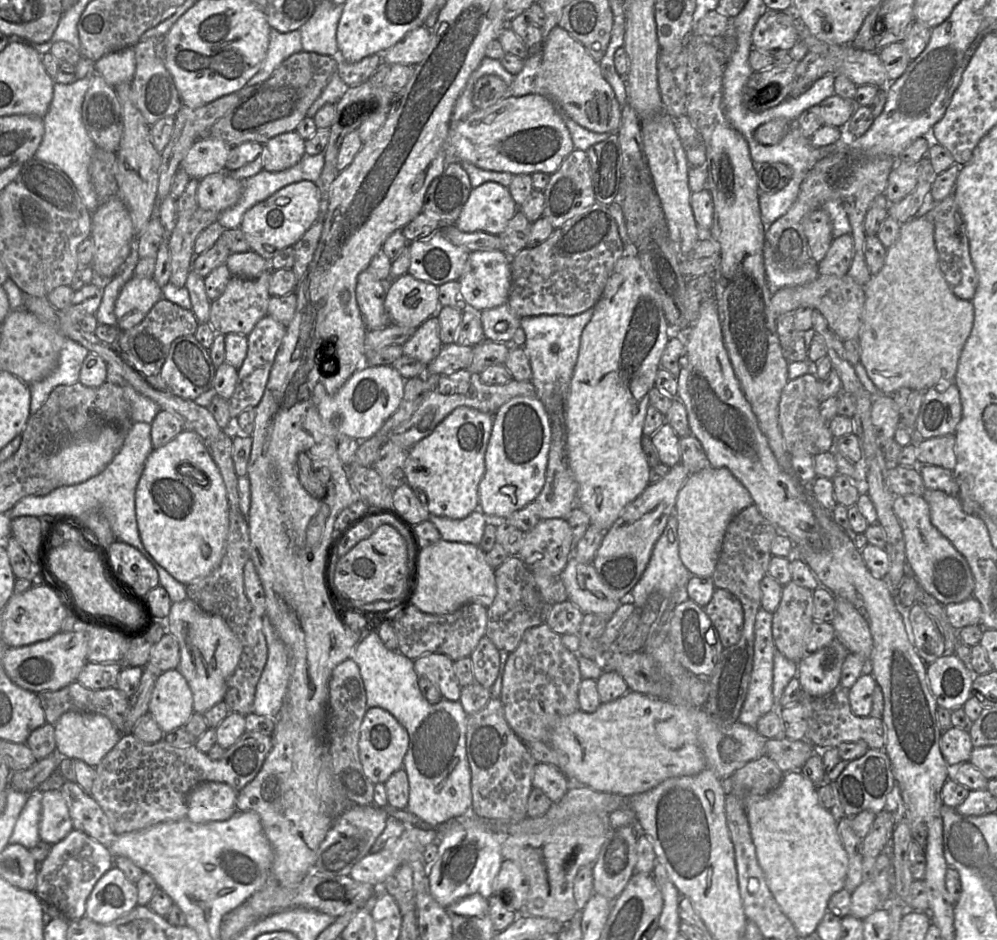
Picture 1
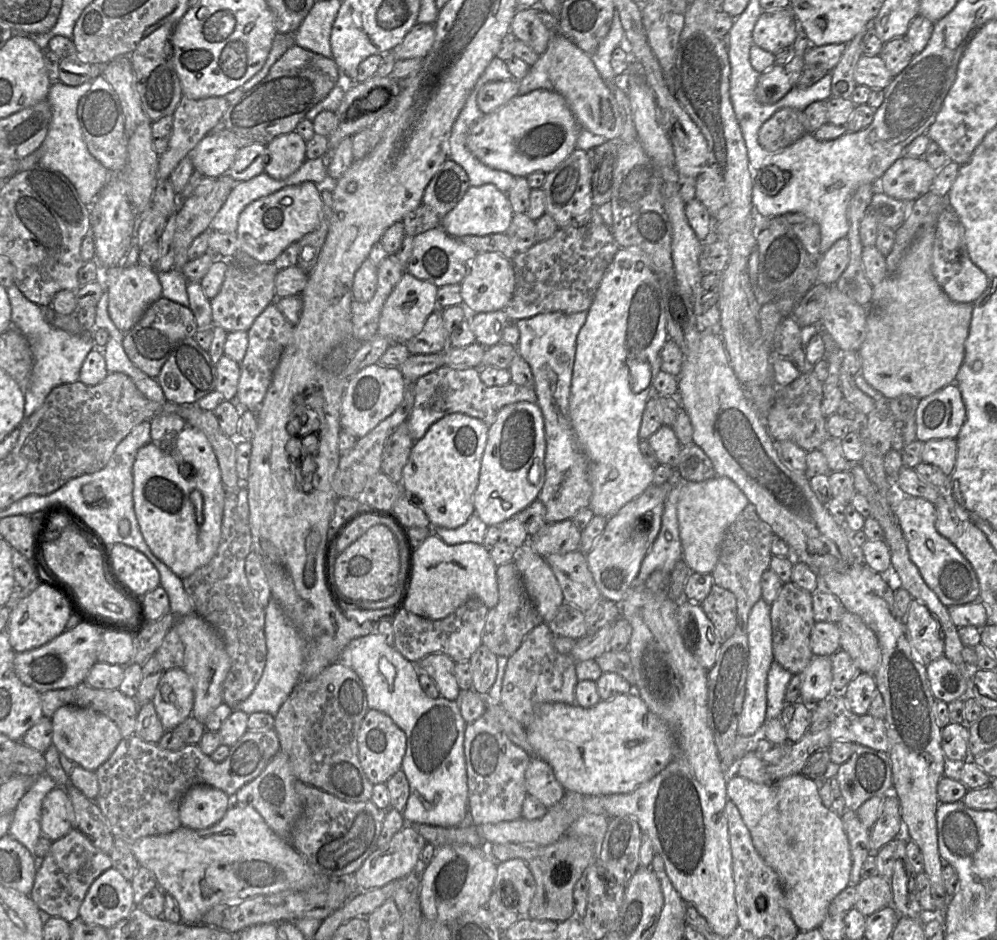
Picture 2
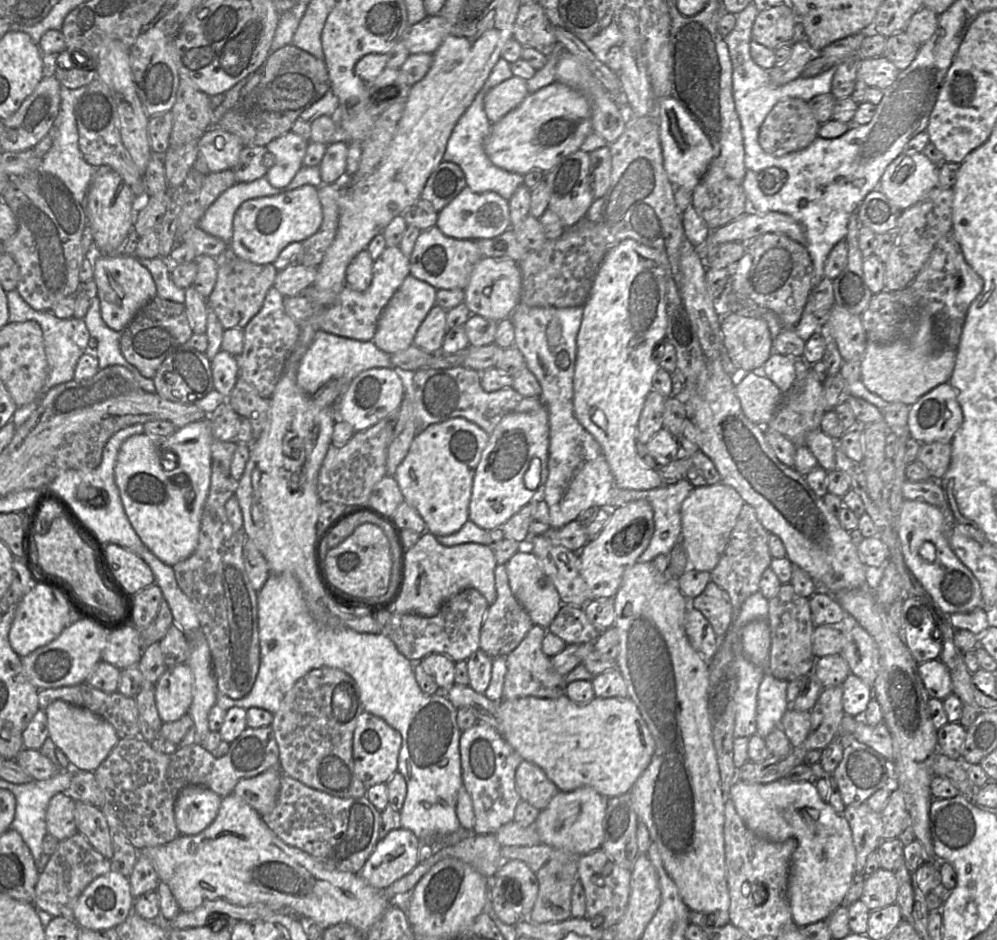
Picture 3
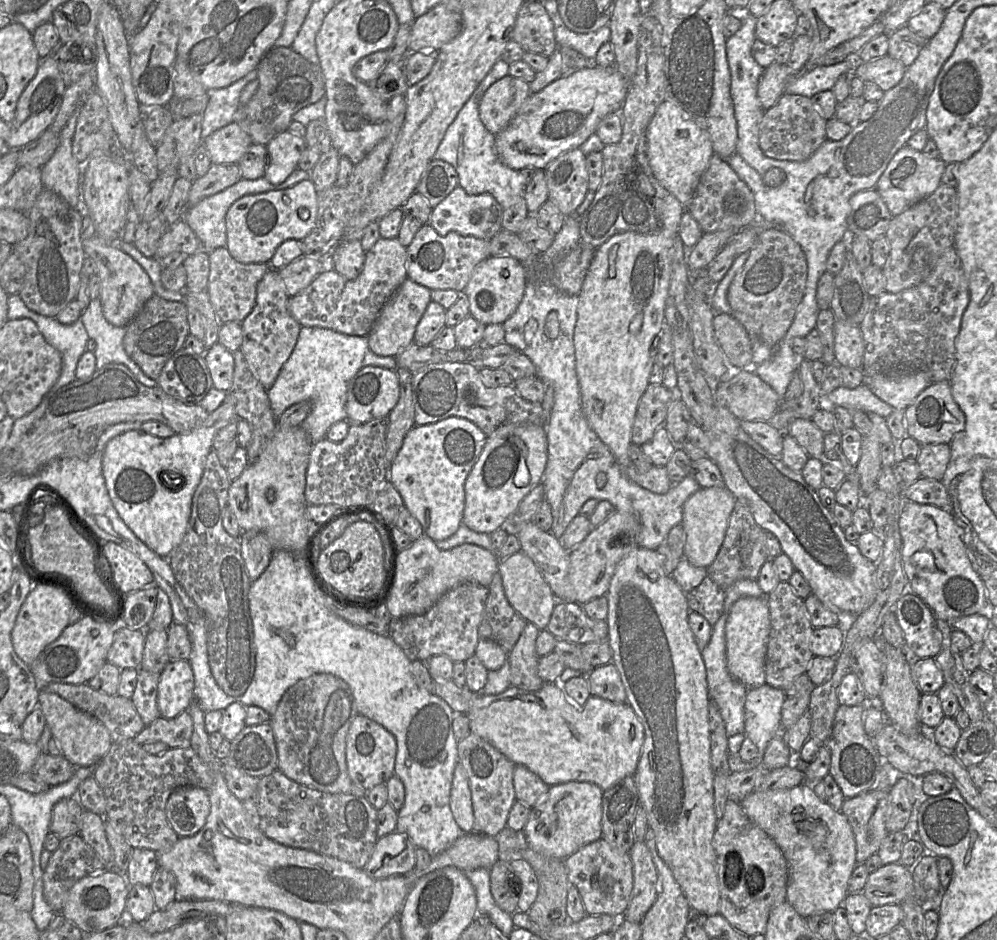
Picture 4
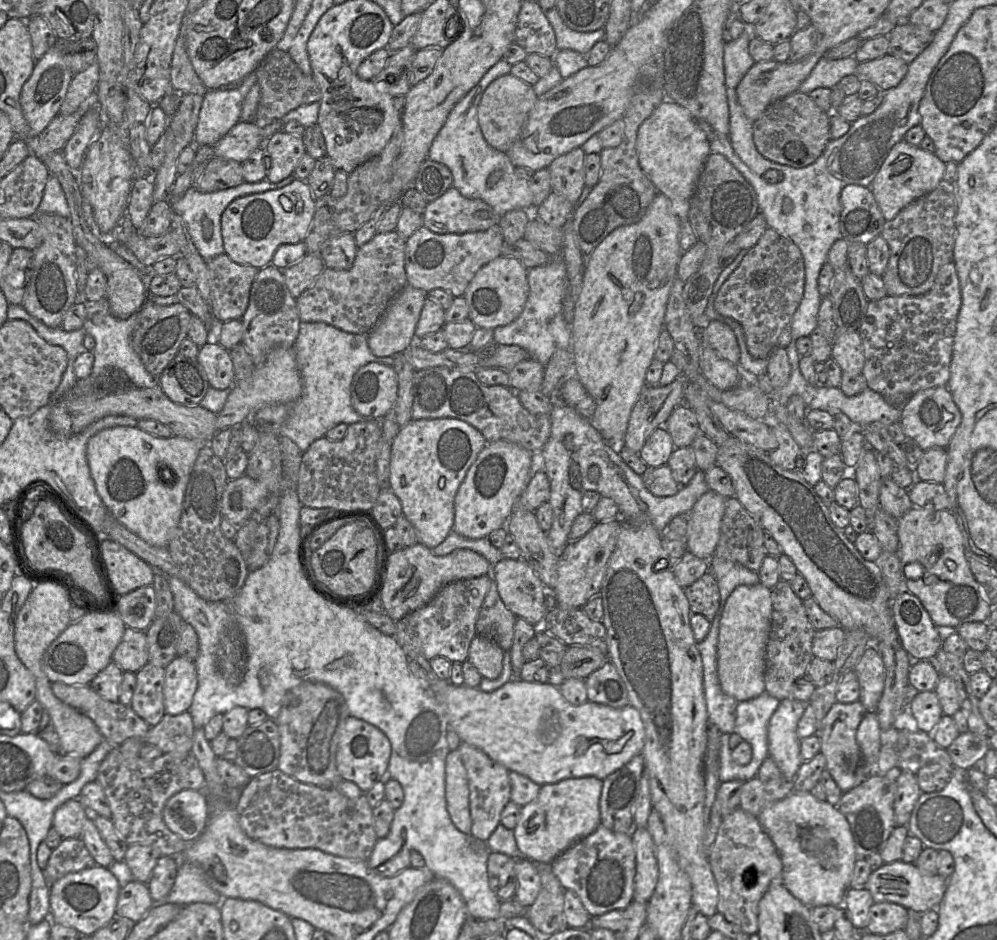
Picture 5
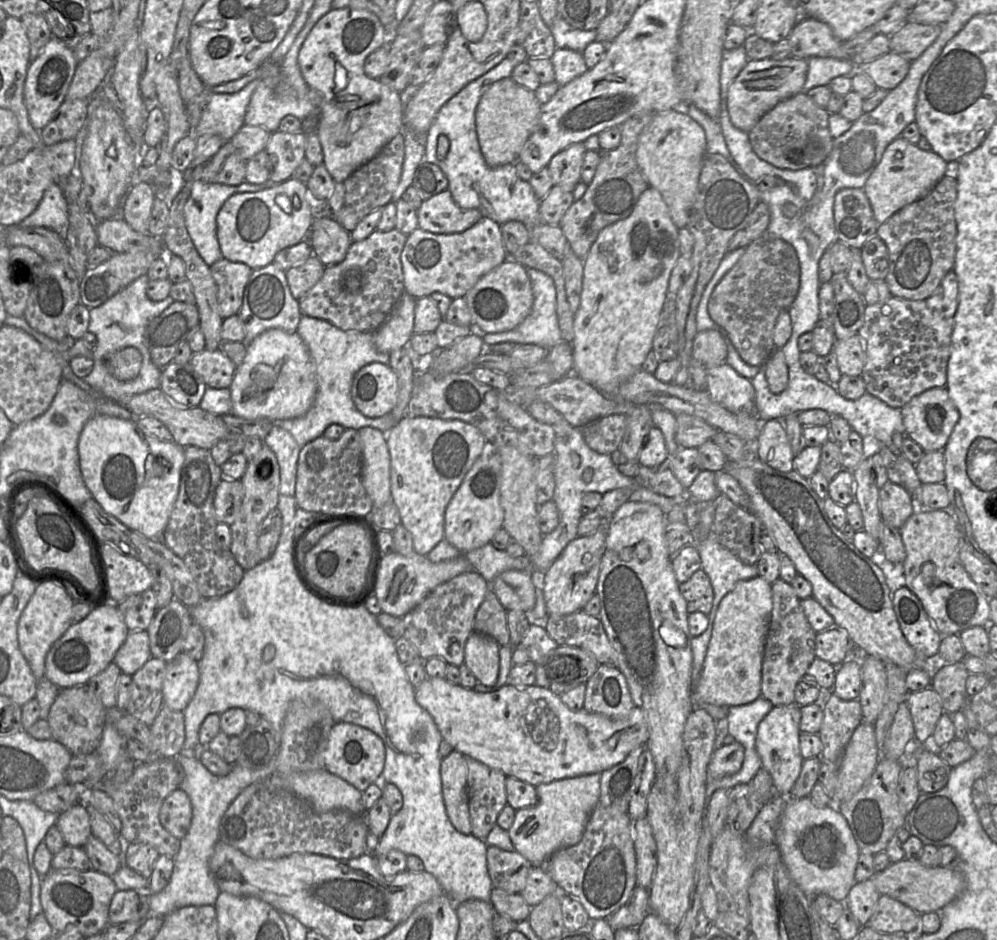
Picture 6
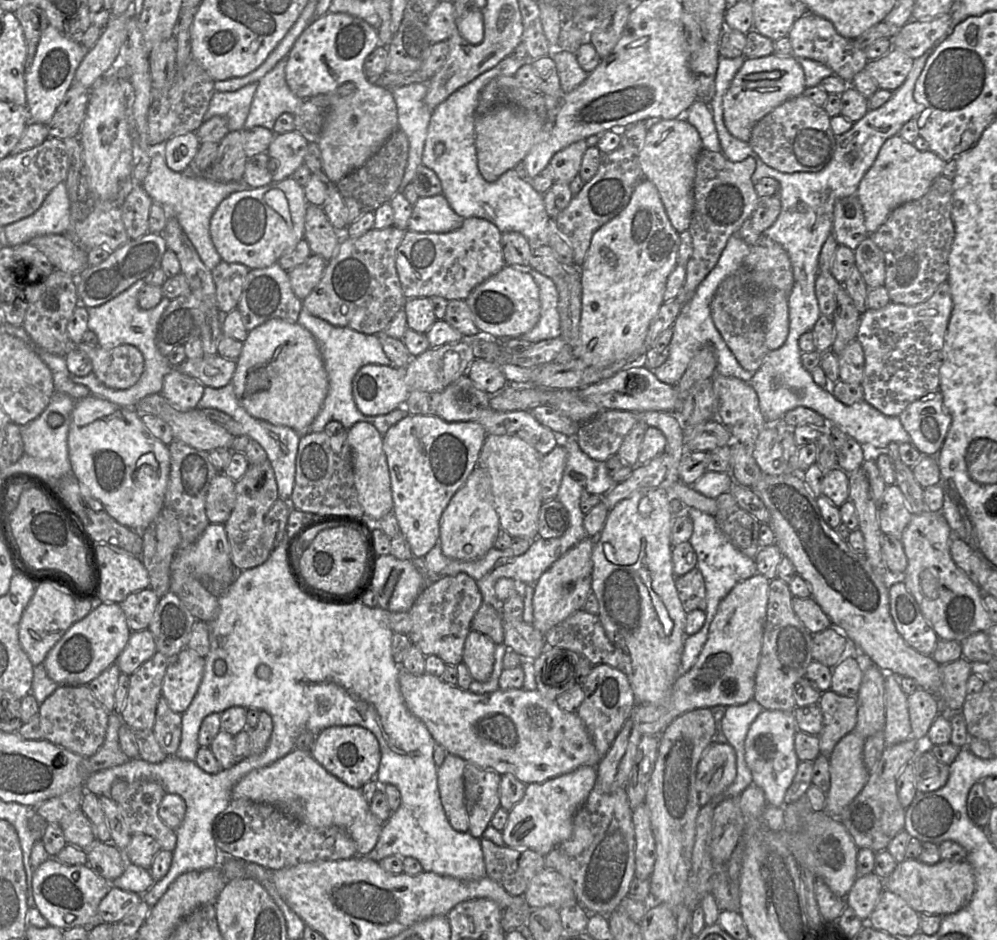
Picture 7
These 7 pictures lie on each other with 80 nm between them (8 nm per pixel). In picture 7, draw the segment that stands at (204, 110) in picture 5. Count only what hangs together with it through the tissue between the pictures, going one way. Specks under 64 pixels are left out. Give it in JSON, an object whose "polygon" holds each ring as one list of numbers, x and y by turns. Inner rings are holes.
{"polygon":[[258,83,248,84,234,92,214,92,204,115,204,122,213,116,227,120,229,131,241,131,249,113]]}

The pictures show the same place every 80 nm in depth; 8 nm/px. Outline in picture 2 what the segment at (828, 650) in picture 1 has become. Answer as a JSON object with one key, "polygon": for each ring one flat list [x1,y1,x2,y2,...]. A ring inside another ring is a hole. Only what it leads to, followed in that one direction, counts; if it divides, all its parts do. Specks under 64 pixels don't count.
{"polygon":[[814,656,800,674,800,700,812,706,832,693,830,656]]}

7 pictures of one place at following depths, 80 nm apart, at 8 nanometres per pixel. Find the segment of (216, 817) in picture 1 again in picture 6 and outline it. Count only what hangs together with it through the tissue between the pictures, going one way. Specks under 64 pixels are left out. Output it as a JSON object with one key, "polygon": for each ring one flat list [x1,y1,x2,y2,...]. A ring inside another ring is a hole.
{"polygon":[[176,789,170,793,161,805,159,819,171,835,179,840,184,838,192,820,191,801,186,792]]}

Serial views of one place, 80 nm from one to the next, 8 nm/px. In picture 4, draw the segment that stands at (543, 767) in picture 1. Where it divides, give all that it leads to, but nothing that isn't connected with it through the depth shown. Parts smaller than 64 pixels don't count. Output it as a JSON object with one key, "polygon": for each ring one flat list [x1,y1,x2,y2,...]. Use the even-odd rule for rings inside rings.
{"polygon":[[516,765,514,769,513,786,516,800,531,808,543,799,549,789,539,776,522,765]]}

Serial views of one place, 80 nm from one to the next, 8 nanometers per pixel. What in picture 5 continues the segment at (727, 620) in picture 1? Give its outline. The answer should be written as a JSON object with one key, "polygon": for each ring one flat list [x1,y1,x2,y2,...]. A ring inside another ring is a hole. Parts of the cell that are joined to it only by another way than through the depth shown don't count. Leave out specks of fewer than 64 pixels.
{"polygon":[[706,572,683,590,691,613,702,614,712,622,720,607,720,592,715,576,711,572]]}

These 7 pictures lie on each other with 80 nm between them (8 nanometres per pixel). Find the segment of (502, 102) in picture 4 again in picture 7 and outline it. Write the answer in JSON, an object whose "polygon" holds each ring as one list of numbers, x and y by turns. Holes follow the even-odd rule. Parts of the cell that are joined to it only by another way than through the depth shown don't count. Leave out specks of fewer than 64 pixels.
{"polygon":[[501,105,475,118,475,144,478,168,488,182,496,181,504,172,524,160,531,148,539,141,543,121,536,113]]}

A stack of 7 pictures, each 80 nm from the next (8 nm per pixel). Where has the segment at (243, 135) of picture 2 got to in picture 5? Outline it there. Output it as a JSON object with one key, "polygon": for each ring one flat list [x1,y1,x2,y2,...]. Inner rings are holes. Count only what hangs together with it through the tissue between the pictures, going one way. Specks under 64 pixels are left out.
{"polygon":[[273,48,255,70,261,96,253,122,262,130,264,139,283,129,283,117,291,110,320,102,321,92,312,75,304,74,287,51]]}

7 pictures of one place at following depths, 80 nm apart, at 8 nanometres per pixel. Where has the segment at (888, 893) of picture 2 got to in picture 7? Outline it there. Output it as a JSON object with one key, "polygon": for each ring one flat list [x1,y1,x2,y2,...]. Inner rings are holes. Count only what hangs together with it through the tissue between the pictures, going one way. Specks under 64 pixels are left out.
{"polygon":[[905,859,884,879,884,889,900,896,919,914,943,917,960,911,970,902,975,890,975,878,973,868,966,860,941,860,934,865,927,865,918,859]]}

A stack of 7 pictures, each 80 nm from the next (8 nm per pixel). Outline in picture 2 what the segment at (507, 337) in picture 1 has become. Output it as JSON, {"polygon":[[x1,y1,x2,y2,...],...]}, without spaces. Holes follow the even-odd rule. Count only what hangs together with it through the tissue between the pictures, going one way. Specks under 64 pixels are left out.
{"polygon":[[505,310,470,313,469,316,476,342,485,348,502,342,503,330,511,322]]}

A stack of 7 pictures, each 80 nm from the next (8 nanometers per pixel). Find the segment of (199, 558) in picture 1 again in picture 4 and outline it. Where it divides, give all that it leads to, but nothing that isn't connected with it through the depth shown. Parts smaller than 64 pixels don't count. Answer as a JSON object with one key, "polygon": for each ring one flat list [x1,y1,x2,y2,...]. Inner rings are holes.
{"polygon":[[224,401,217,410,209,414,202,425,189,433,160,438,142,430,131,430,107,442,102,453,102,473,113,506,133,533,160,557,167,558,183,539,191,514,193,494,201,481,205,461,213,449,216,433,237,419,232,403]]}

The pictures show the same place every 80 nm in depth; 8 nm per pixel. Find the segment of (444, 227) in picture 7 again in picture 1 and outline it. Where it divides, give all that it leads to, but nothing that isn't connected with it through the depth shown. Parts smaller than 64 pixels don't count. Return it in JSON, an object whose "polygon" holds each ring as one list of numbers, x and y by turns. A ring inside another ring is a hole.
{"polygon":[[493,181,486,182,471,190,454,225,462,232,499,235,518,210,508,187]]}

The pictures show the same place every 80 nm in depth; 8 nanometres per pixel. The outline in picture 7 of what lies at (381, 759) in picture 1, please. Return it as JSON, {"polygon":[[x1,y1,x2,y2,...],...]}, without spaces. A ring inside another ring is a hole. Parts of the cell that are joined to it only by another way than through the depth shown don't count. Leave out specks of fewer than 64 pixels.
{"polygon":[[333,726,321,731,310,754,327,772,354,789,361,789,375,779,381,761,377,738,361,726]]}

